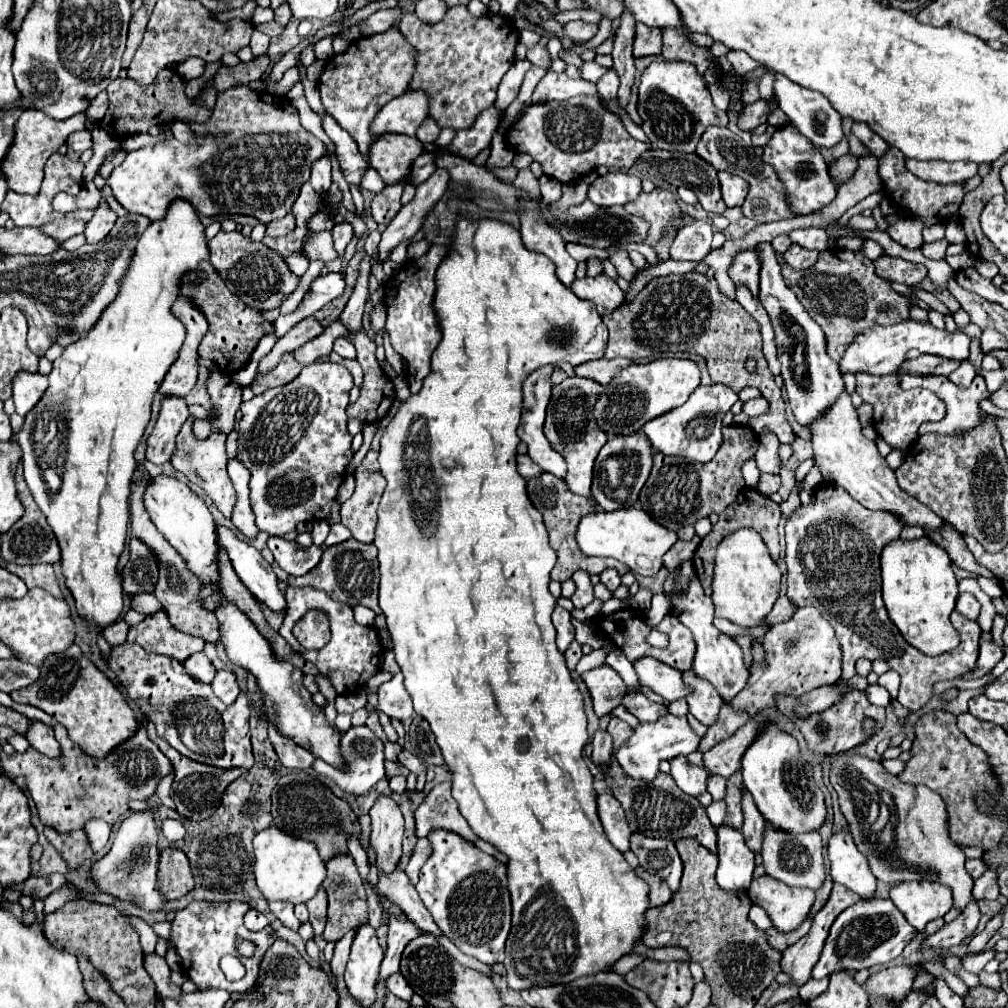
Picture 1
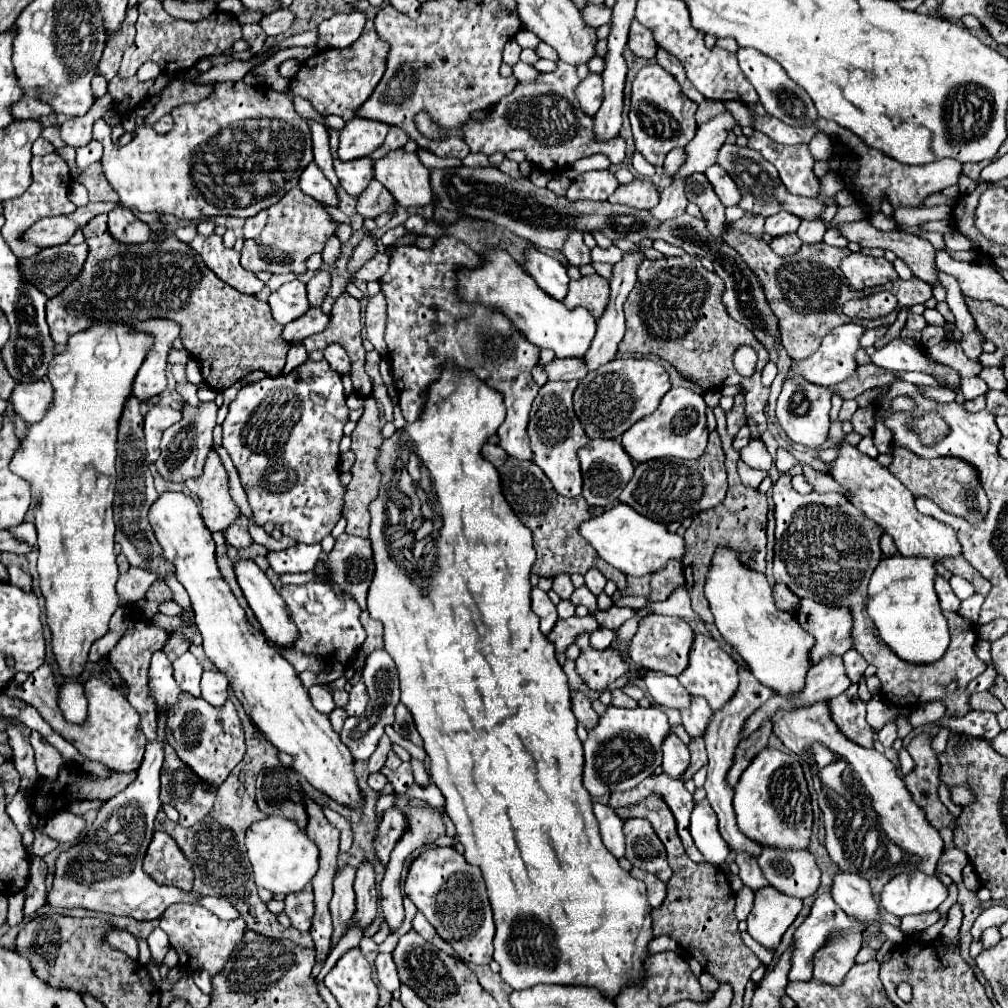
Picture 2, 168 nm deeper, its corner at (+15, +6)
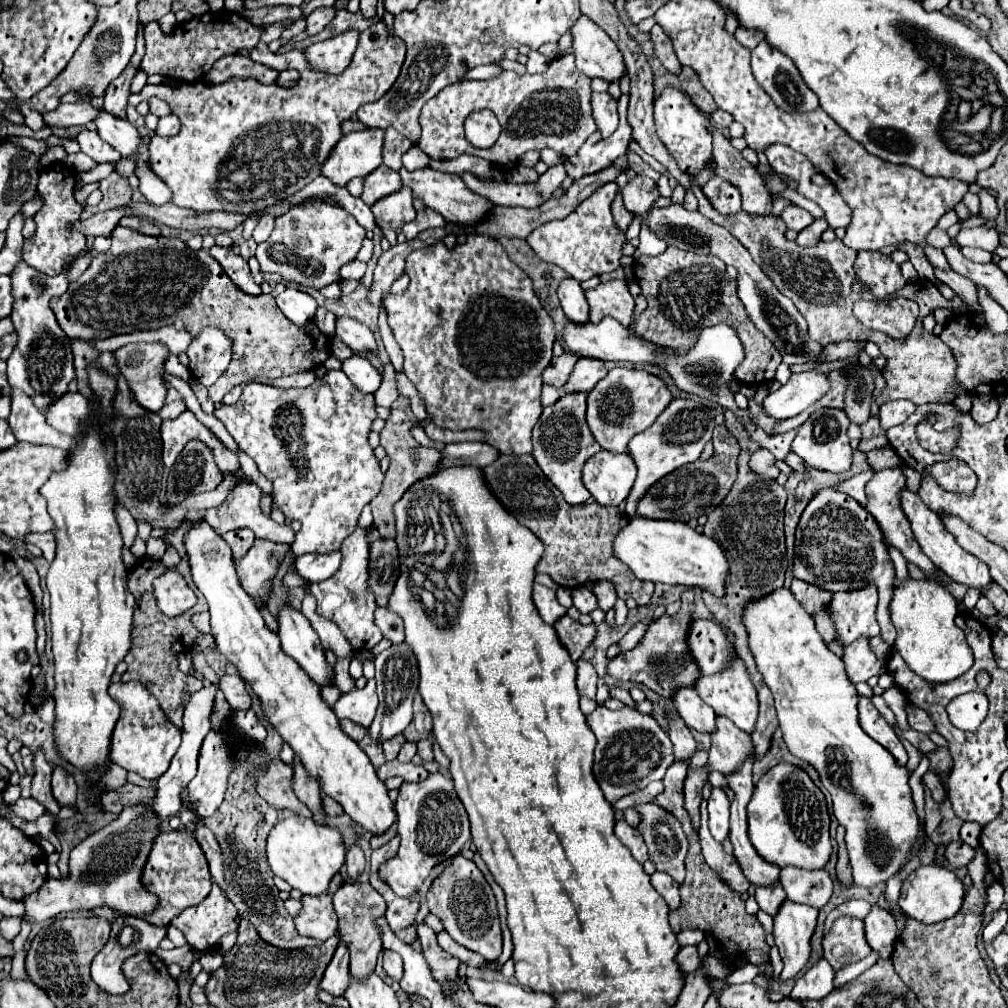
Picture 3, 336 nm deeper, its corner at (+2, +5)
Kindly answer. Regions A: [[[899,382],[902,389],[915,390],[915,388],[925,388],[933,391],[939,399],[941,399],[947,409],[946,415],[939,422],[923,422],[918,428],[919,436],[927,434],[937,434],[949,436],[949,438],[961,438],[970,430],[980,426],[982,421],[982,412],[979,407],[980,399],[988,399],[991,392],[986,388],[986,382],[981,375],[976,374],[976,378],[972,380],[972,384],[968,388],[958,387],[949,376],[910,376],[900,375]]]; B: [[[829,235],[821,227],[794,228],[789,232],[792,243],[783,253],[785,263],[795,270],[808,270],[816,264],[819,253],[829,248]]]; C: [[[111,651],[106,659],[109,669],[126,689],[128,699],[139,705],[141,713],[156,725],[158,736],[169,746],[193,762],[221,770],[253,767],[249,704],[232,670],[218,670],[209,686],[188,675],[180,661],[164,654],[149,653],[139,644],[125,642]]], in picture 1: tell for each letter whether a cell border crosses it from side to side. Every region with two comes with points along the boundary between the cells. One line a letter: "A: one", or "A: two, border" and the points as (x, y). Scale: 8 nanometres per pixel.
A: one
B: two, border (791, 244), (795, 243), (819, 252)
C: two, border (211, 686), (212, 692), (225, 704), (232, 704), (240, 693)

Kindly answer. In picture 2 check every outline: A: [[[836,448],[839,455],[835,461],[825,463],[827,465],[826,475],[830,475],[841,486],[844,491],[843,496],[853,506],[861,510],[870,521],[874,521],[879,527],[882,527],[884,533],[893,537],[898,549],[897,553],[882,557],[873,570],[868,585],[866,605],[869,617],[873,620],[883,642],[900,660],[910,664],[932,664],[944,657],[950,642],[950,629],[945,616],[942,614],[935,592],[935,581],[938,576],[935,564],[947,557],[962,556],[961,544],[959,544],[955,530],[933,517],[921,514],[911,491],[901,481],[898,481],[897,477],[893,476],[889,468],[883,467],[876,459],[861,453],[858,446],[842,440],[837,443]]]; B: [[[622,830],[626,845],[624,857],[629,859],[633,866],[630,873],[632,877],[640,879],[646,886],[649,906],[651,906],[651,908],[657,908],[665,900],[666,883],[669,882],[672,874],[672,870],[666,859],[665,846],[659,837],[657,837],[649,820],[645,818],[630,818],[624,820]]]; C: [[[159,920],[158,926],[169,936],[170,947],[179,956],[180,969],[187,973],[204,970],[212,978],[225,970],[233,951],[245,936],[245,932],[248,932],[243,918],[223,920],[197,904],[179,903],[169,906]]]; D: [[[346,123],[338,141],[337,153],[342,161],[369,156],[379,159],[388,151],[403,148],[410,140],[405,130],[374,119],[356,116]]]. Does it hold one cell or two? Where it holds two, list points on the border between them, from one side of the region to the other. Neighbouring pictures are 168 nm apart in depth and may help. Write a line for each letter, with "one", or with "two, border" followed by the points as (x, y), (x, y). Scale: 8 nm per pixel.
A: two, border (898, 552), (906, 555), (926, 556), (936, 561)
B: two, border (633, 867), (637, 866), (648, 870), (665, 883)
C: one
D: two, border (391, 125), (382, 143), (370, 156)

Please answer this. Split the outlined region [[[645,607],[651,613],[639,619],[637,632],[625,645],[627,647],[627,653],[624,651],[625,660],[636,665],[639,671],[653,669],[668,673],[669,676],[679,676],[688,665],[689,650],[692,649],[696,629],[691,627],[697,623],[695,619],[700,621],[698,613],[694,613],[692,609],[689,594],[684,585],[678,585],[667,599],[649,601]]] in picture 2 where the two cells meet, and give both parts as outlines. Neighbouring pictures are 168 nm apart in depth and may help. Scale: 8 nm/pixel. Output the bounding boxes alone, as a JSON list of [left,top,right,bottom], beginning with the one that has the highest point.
[[645,585,700,624],[624,613,695,676]]

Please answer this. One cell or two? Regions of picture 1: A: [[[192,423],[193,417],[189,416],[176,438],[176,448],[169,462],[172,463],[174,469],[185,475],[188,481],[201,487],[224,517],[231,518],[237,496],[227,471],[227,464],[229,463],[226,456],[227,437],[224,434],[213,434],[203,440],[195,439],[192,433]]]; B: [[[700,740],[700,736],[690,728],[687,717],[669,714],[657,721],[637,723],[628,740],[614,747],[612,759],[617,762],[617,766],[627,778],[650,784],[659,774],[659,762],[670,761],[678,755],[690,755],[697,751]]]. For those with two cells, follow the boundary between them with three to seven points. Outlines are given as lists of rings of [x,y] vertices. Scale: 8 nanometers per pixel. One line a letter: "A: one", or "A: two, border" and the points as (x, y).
A: one
B: one

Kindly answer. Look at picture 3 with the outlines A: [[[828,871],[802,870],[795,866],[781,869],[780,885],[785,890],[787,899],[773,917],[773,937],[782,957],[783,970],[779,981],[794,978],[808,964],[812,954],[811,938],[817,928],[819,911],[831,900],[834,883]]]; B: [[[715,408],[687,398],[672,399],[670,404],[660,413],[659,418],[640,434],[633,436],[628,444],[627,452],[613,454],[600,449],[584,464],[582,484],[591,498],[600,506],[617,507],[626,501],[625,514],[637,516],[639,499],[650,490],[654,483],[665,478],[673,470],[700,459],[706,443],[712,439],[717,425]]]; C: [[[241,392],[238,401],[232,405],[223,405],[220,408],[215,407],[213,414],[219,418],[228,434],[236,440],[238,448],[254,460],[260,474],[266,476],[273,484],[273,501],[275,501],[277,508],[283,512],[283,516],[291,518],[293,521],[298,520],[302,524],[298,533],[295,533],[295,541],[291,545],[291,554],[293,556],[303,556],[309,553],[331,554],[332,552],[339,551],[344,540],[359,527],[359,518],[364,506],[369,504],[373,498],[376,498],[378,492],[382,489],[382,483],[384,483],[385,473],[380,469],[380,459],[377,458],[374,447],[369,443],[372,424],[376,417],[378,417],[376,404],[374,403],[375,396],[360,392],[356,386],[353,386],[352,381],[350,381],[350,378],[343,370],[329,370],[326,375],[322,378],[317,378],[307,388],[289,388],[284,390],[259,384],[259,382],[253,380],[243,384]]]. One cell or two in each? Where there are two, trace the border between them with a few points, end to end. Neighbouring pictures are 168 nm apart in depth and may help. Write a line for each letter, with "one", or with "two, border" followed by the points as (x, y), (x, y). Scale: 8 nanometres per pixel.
A: two, border (787, 899), (797, 903), (806, 903), (818, 911)
B: two, border (627, 452), (635, 466), (636, 475), (625, 498), (626, 500)
C: one

